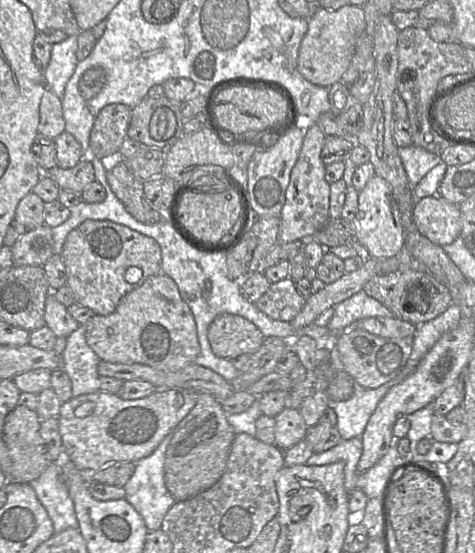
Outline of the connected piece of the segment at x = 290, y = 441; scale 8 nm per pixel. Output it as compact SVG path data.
M285 408L275 417L275 445L286 450L305 439L308 426L298 409Z

